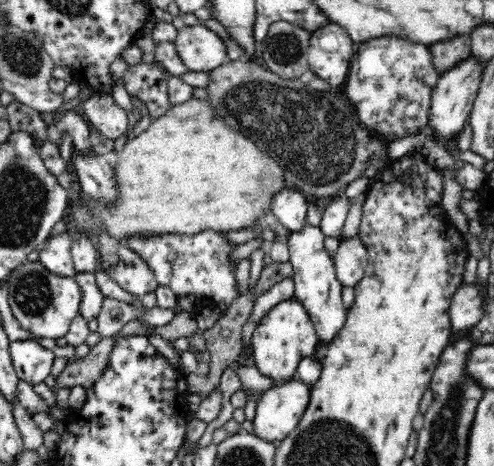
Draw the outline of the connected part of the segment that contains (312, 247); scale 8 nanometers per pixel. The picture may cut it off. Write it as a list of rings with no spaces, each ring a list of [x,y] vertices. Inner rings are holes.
[[[307,224],[301,231],[288,237],[289,262],[293,265],[294,293],[307,310],[315,325],[319,341],[328,343],[342,329],[346,321],[346,309],[342,303],[342,287],[336,275],[333,259],[324,246],[325,234],[319,226]]]

